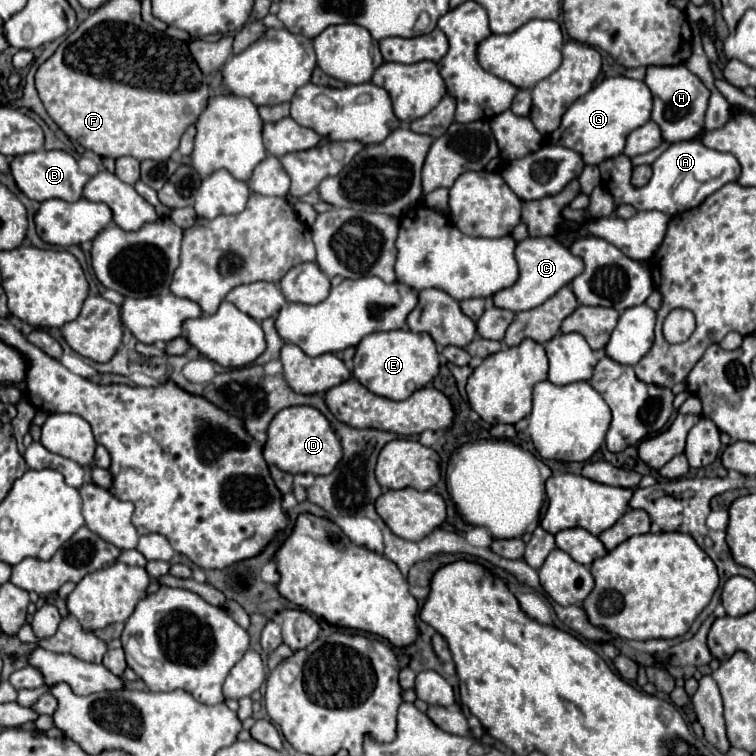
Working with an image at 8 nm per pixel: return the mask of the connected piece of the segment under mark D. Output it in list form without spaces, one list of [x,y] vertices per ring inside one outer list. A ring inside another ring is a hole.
[[[290,406],[280,410],[270,426],[264,444],[264,460],[288,474],[330,474],[342,458],[342,446],[324,414],[312,406]]]

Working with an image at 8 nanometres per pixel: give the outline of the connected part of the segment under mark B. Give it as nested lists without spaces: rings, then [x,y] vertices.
[[[40,150],[40,152],[14,156],[10,162],[10,174],[16,180],[18,190],[36,202],[44,202],[50,198],[76,202],[82,198],[82,188],[90,178],[88,174],[80,172],[74,156],[70,156],[68,152],[62,152],[62,150]]]

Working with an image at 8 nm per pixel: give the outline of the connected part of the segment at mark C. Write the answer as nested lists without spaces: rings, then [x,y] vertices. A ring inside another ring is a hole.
[[[530,236],[524,238],[516,246],[516,262],[520,266],[518,280],[512,286],[496,292],[492,298],[494,306],[506,308],[512,312],[532,310],[544,304],[550,296],[554,296],[562,286],[572,282],[584,270],[584,262],[578,256],[572,256],[568,248],[556,238],[530,238]]]

